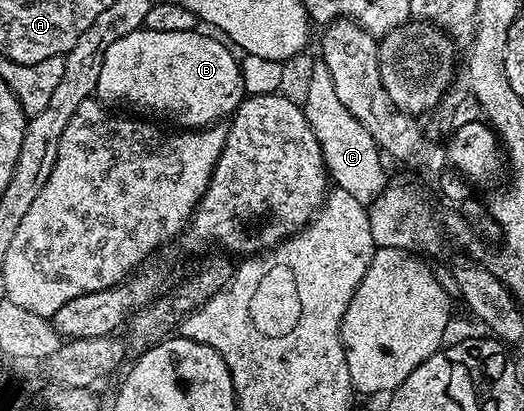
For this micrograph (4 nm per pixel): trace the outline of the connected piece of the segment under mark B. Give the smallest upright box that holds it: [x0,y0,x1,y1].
[95,29,246,129]

